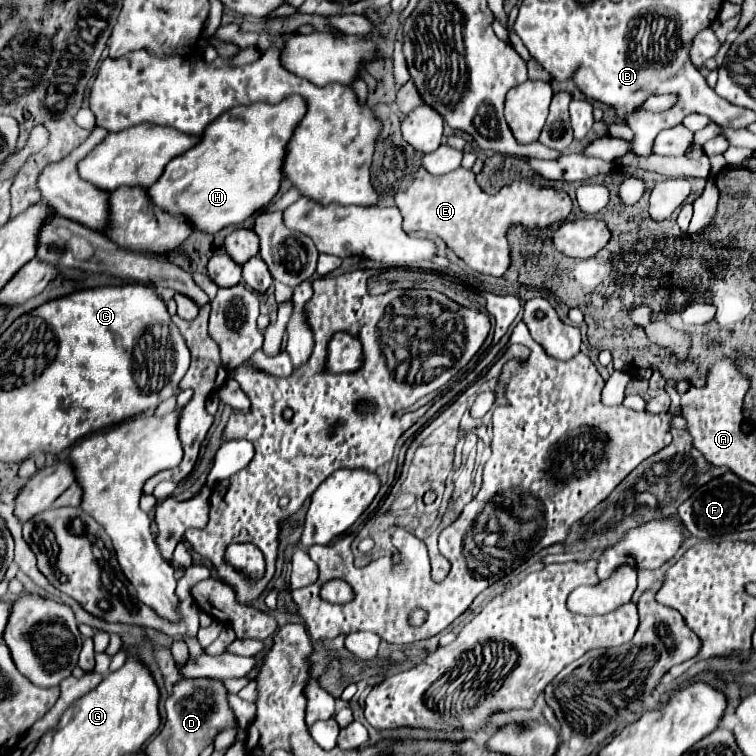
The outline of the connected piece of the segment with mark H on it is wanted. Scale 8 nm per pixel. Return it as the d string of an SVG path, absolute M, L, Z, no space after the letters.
M290 95L276 105L254 103L248 107L232 107L230 111L222 113L204 129L200 143L178 159L172 159L166 165L162 177L148 189L154 205L172 215L188 217L192 227L204 233L216 233L228 225L244 223L252 213L270 205L276 197L284 179L282 159L292 139L294 127L298 127L302 121L302 115L306 115L306 99L302 99L302 95Z

